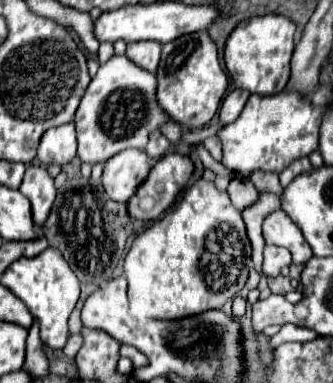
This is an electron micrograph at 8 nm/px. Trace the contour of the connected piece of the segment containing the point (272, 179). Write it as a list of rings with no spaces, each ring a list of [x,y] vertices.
[[[252,172],[250,176],[248,176],[248,180],[258,188],[258,190],[264,190],[264,192],[272,192],[272,194],[276,194],[278,198],[282,196],[282,186],[280,186],[280,182],[278,182],[278,176],[276,174],[270,174],[270,172]]]

